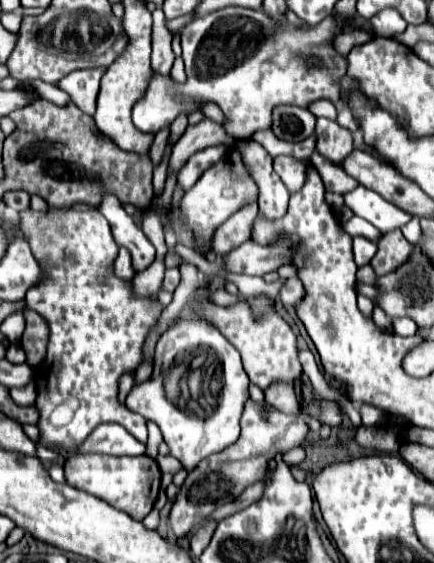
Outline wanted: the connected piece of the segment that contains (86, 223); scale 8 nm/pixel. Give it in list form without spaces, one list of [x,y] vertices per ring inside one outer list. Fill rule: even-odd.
[[[29,208],[21,212],[21,230],[31,244],[35,260],[43,266],[41,282],[29,288],[25,296],[27,308],[45,316],[51,334],[47,356],[35,372],[39,444],[71,456],[103,422],[123,424],[129,434],[145,444],[145,418],[119,402],[119,378],[145,362],[143,346],[161,318],[161,302],[151,296],[135,296],[131,282],[105,272],[103,266],[113,262],[117,244],[103,214],[79,214],[73,210],[67,210],[67,214],[47,214]],[[65,404],[71,404],[71,420],[53,424],[51,414]]]

